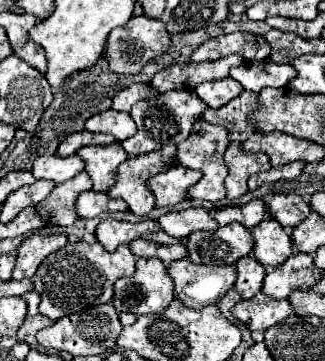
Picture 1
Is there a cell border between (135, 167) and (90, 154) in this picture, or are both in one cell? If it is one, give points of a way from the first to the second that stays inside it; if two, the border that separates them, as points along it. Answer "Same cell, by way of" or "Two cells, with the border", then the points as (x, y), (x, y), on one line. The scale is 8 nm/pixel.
Two cells, with the border (107, 193), (111, 189), (111, 186), (114, 186), (115, 182), (117, 181), (118, 167), (125, 160), (127, 160), (128, 157)

